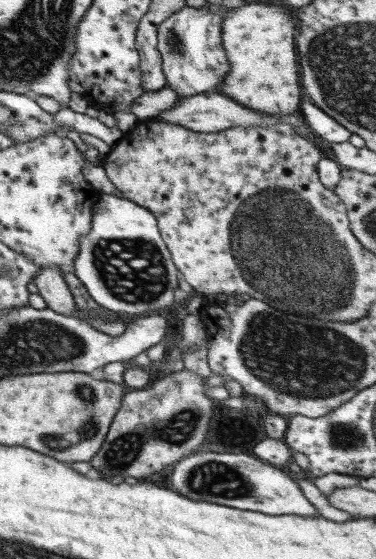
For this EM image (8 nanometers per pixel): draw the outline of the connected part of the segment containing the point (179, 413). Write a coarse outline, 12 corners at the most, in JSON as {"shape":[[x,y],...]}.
{"shape":[[188,369],[127,390],[90,460],[107,482],[199,450],[215,401]]}

